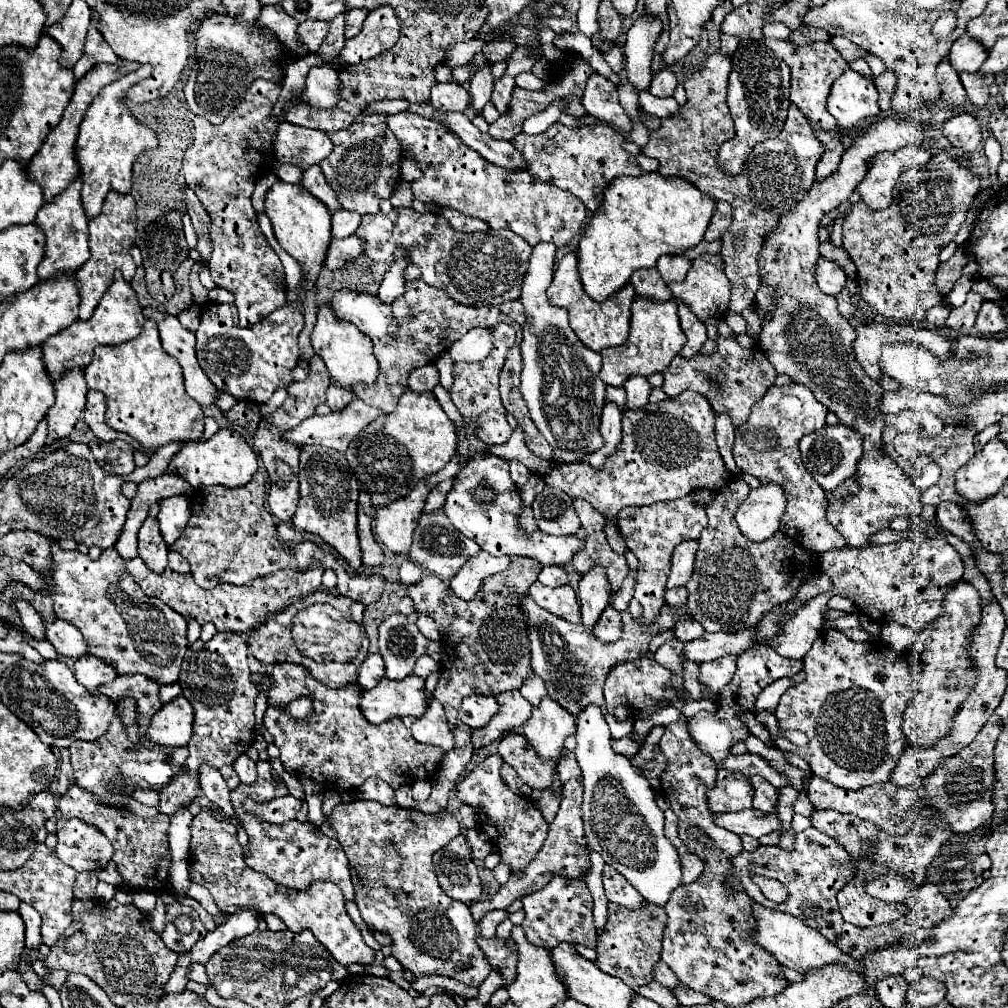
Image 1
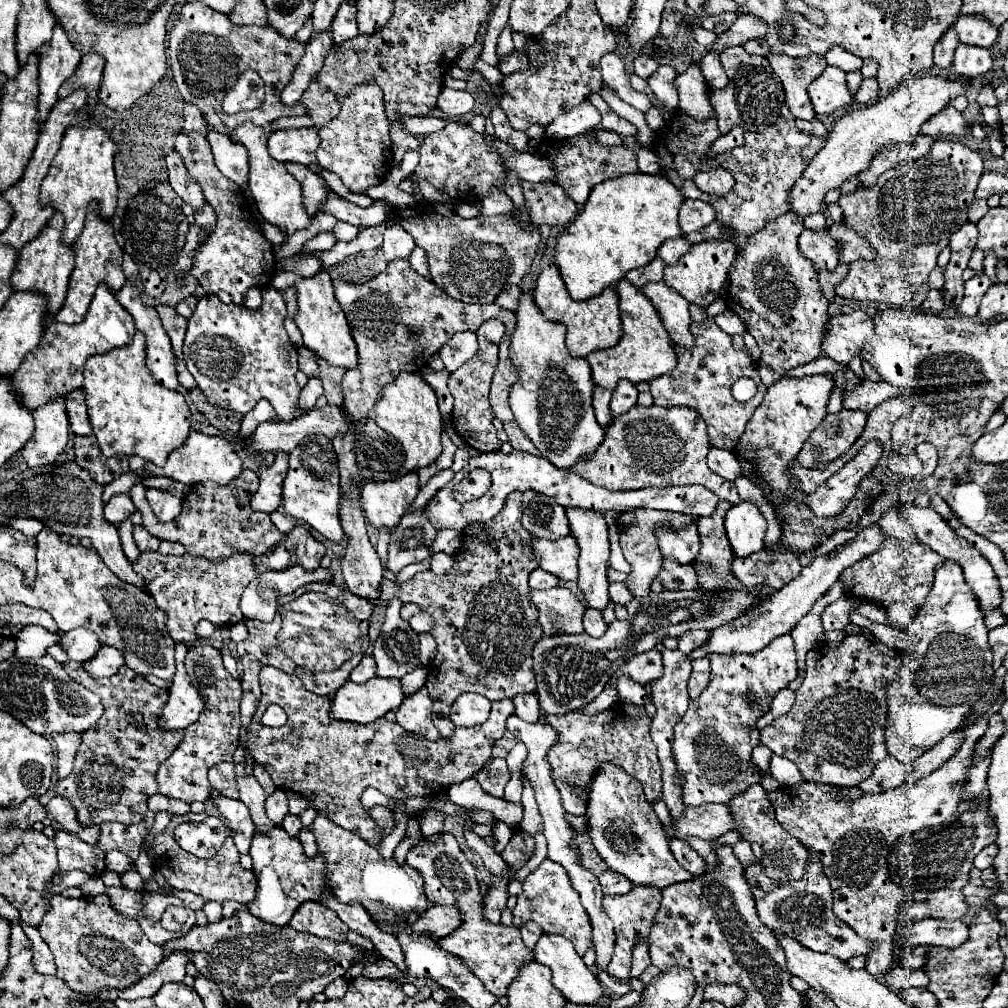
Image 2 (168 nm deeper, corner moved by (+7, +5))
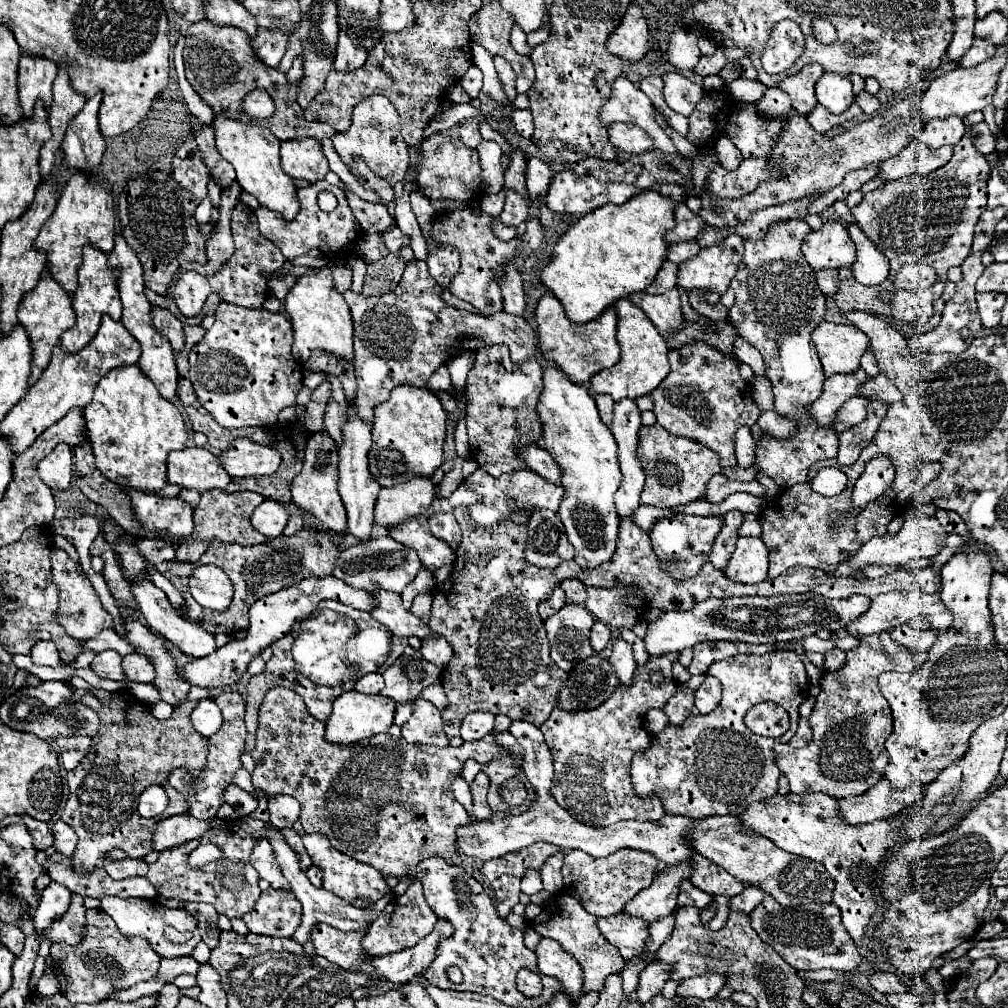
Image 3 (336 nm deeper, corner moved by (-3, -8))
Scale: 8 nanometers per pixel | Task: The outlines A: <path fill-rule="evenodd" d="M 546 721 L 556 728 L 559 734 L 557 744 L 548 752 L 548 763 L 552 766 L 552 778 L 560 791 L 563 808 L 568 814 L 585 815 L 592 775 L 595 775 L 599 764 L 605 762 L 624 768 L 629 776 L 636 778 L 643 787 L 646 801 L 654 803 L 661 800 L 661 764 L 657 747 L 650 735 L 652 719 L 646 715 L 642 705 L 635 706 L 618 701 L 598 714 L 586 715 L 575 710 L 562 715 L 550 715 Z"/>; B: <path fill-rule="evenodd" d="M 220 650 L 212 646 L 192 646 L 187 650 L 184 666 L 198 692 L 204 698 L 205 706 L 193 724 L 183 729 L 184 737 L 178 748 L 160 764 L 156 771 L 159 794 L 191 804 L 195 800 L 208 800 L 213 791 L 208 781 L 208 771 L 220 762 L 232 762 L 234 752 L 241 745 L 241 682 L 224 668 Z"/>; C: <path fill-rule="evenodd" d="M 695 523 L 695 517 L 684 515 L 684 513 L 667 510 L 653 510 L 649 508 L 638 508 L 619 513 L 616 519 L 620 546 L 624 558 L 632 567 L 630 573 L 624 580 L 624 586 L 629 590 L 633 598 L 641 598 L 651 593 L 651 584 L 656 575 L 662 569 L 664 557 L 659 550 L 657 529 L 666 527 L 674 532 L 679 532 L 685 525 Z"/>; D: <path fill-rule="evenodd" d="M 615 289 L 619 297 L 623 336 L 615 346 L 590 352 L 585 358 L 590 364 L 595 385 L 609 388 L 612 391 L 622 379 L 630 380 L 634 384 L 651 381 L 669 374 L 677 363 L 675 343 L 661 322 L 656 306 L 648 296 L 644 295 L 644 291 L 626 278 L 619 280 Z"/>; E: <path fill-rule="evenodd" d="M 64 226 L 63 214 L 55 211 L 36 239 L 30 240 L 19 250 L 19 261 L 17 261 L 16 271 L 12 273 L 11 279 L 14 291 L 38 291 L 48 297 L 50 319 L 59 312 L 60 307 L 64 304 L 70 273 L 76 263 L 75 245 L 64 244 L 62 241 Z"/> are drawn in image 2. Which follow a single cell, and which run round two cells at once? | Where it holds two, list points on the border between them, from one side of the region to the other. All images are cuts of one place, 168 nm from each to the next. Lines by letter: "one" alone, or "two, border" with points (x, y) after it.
A: one
B: one
C: one
D: one
E: one

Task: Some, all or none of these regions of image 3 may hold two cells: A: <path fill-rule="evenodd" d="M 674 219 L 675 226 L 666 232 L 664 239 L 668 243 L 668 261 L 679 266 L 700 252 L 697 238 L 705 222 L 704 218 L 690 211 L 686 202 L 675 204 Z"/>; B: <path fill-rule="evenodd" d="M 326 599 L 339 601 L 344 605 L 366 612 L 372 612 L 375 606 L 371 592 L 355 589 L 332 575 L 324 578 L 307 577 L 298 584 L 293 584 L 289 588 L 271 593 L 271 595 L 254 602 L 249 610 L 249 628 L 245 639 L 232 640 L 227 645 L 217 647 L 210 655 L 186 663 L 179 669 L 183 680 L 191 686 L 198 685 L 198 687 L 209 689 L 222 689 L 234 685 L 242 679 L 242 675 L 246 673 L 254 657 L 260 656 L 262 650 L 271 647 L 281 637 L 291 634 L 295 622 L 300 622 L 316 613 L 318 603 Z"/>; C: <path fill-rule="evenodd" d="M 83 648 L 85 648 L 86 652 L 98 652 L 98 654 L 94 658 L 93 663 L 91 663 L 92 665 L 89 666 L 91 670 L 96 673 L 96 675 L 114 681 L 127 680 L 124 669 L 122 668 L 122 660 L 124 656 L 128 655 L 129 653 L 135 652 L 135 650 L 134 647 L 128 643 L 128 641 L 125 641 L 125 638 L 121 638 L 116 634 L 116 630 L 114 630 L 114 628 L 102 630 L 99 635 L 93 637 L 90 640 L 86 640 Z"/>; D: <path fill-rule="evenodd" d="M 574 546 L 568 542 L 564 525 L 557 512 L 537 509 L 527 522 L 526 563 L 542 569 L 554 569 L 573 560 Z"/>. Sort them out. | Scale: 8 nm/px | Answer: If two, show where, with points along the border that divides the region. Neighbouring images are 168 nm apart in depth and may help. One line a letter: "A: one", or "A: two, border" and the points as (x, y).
A: two, border (696, 240), (689, 239), (668, 244)
B: one
C: two, border (98, 652), (113, 649), (122, 658)
D: one

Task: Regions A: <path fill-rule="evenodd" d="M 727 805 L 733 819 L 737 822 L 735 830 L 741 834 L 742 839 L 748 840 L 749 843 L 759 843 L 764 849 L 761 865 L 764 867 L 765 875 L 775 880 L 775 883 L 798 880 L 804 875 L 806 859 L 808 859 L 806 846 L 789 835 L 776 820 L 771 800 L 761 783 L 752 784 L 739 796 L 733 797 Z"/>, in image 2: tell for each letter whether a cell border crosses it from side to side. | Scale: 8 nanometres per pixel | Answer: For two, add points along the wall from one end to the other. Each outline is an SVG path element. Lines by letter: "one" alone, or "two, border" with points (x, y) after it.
A: one

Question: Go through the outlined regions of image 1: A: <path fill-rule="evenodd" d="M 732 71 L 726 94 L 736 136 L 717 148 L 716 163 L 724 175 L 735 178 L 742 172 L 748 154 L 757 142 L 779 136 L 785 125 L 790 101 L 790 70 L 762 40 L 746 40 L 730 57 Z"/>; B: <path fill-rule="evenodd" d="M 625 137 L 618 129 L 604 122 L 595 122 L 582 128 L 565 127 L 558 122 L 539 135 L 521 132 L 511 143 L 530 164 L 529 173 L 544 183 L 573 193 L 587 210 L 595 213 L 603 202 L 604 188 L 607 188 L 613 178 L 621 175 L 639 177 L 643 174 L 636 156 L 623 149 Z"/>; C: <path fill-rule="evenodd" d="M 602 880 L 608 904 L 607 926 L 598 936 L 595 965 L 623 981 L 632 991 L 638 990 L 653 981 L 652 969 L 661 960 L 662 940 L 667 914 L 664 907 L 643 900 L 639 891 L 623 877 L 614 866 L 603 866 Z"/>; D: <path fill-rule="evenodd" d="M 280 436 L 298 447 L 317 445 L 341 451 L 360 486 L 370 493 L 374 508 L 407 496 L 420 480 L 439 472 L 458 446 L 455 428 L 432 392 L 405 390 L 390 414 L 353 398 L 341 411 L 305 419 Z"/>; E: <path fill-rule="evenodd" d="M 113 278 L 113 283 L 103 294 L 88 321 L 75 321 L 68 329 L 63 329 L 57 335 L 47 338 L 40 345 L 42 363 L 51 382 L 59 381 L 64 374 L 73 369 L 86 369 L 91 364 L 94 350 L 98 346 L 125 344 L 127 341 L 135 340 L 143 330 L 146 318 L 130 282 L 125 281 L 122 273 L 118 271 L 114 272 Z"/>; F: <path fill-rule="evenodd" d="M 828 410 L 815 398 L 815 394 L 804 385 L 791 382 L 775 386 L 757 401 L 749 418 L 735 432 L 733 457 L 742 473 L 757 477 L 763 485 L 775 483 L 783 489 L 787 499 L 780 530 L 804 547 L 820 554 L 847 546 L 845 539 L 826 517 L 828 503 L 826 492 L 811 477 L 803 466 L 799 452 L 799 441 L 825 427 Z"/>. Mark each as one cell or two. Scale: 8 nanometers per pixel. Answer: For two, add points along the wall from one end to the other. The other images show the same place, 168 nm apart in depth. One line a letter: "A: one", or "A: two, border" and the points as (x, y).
A: one
B: one
C: two, border (609, 902), (623, 904), (631, 908), (644, 902)
D: two, border (384, 415), (378, 416), (369, 422), (347, 446), (345, 453)
E: one
F: one

